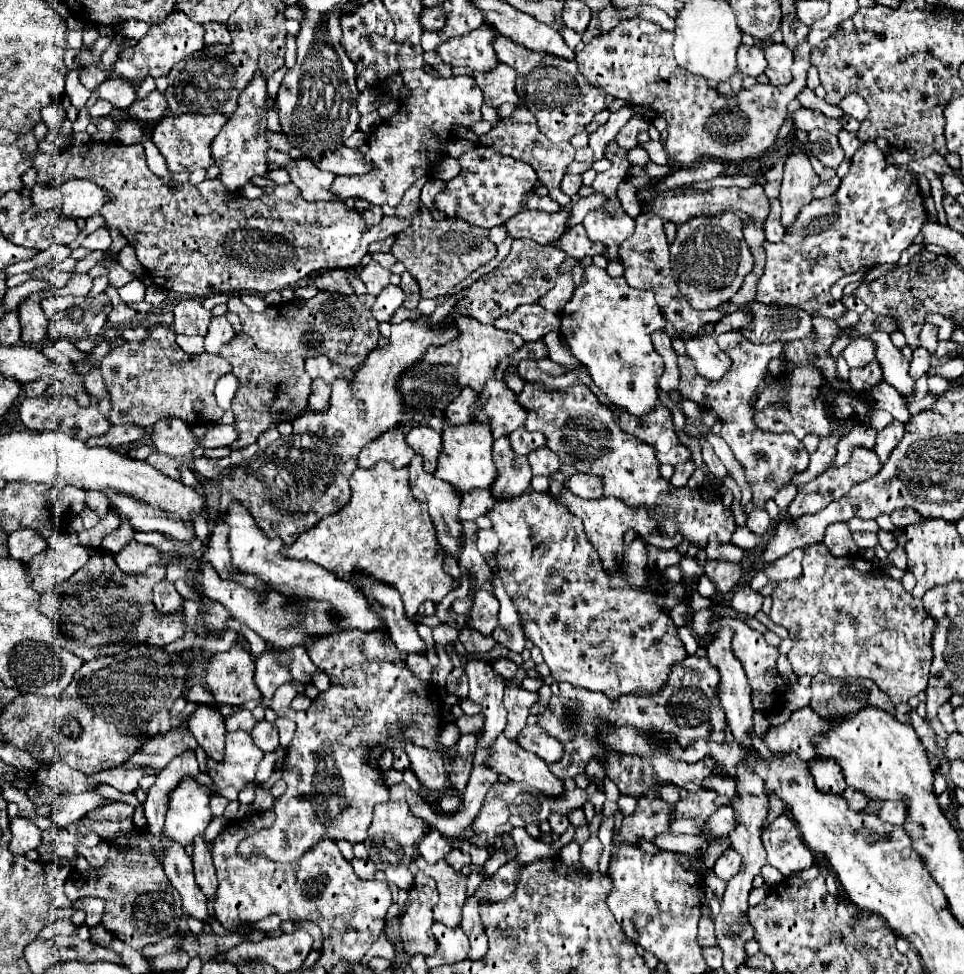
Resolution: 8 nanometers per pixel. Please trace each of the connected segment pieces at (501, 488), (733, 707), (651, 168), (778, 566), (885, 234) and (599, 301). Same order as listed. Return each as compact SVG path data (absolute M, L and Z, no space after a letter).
M501 437L493 443L493 457L499 469L497 483L491 487L493 495L509 493L509 495L523 495L529 489L531 481L531 467L523 455L517 455L511 445L509 437Z
M727 627L719 629L715 639L709 643L707 647L707 657L711 661L713 667L719 669L721 673L721 691L719 691L719 699L721 699L721 705L725 709L725 715L727 715L727 721L731 725L731 731L733 731L733 737L743 745L743 747L751 747L751 739L749 739L749 729L753 727L753 705L751 705L751 687L747 683L747 677L745 677L745 671L739 663L739 659L733 655L731 651L731 637L733 637L733 631L729 631Z
M647 161L643 169L645 169L645 173L647 173L649 177L653 177L653 179L661 179L661 177L669 175L669 171L671 171L669 165L657 165L657 163L653 163L653 161Z
M791 551L789 555L777 559L775 563L769 563L763 573L767 575L769 583L779 583L779 581L787 581L787 579L795 579L801 573L801 551Z
M873 141L863 143L851 157L849 173L841 179L835 195L827 199L815 199L805 205L793 225L785 229L779 243L763 243L765 249L765 269L757 281L755 301L759 303L785 303L809 311L809 315L823 315L827 319L837 319L843 315L845 305L831 297L831 285L843 275L855 273L861 267L875 267L883 263L897 263L903 249L907 249L919 235L927 213L923 207L923 197L919 193L917 179L907 171L891 165Z
M595 265L585 267L585 281L561 313L561 335L569 353L587 367L595 385L611 403L637 417L657 405L657 379L663 373L663 359L653 349L651 333L663 327L665 319L653 291L633 289L625 277L611 277Z

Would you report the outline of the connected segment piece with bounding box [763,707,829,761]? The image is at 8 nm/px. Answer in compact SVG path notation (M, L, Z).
M801 707L793 711L783 725L771 725L763 733L763 743L773 753L795 751L801 759L811 761L817 757L817 739L821 739L827 729L829 723L823 721L811 707Z

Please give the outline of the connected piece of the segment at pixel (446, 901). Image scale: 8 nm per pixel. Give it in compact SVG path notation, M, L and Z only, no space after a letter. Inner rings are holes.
M415 859L421 873L429 875L437 883L439 903L435 905L435 921L443 923L445 927L457 927L461 923L461 907L465 903L465 877L455 871L445 861L429 865L425 859Z

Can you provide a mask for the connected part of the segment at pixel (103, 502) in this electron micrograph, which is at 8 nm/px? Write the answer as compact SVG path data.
M97 491L87 493L87 507L89 507L99 519L107 517L107 513L109 513L109 501L105 499L105 495L99 495Z

